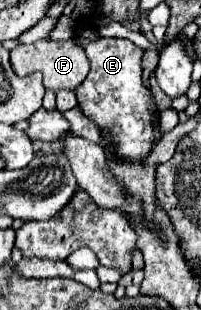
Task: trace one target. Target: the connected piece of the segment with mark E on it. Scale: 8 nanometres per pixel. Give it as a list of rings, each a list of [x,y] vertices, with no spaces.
[[[99,38],[99,40],[77,40],[83,50],[87,52],[87,58],[91,62],[91,72],[83,80],[83,84],[75,90],[79,108],[101,126],[103,140],[107,146],[115,146],[115,152],[119,156],[125,156],[127,160],[143,160],[151,148],[153,148],[153,112],[155,112],[155,98],[151,96],[149,88],[145,88],[141,80],[141,48],[125,38]]]

